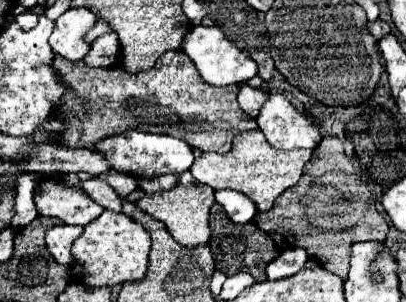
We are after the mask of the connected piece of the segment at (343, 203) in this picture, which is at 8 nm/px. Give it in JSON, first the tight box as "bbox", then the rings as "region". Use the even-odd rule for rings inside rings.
{"bbox":[255,137,389,279],"region":[[[325,137],[321,143],[323,145],[319,147],[323,147],[323,151],[315,151],[305,165],[299,183],[283,191],[275,199],[271,211],[255,215],[255,225],[263,231],[275,229],[283,235],[287,245],[307,249],[313,261],[345,279],[349,273],[351,245],[357,241],[383,243],[389,227],[377,211],[375,193],[345,155],[343,141],[337,137]]]}

